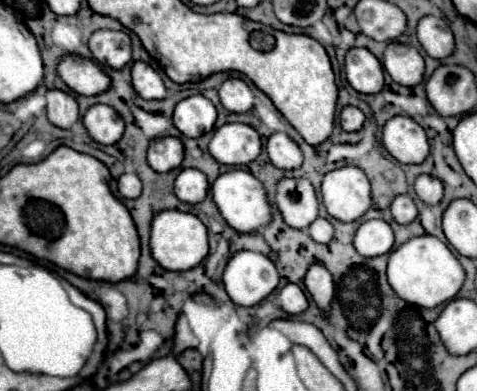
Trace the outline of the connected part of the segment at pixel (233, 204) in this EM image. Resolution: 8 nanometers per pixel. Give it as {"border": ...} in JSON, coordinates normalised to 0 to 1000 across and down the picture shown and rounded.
{"border":[[[488,432],[488,437],[459,448],[442,478],[442,499],[447,499],[447,514],[459,529],[468,560],[501,596],[539,591],[547,581],[556,581],[556,570],[564,570],[564,560],[568,560],[568,529],[560,514],[560,494],[556,494],[551,473],[522,437]]]}

